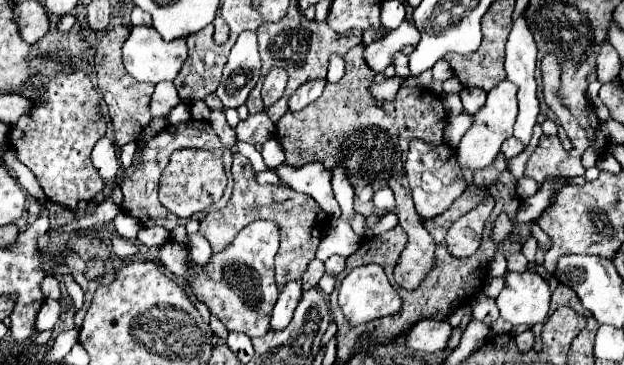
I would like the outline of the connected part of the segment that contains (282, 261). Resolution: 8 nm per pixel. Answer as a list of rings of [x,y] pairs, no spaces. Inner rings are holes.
[[[233,155],[233,177],[235,177],[235,189],[228,204],[219,211],[211,211],[200,223],[199,233],[207,237],[211,243],[213,253],[223,251],[233,237],[251,221],[257,221],[259,217],[273,217],[281,225],[281,247],[275,261],[277,271],[277,283],[285,285],[287,281],[301,279],[301,275],[307,271],[309,261],[315,257],[319,241],[325,233],[323,227],[329,225],[329,215],[323,213],[323,209],[311,199],[309,195],[297,193],[291,187],[283,185],[257,185],[253,181],[253,167],[249,159],[243,155]],[[313,229],[319,229],[319,235],[313,235]]]

